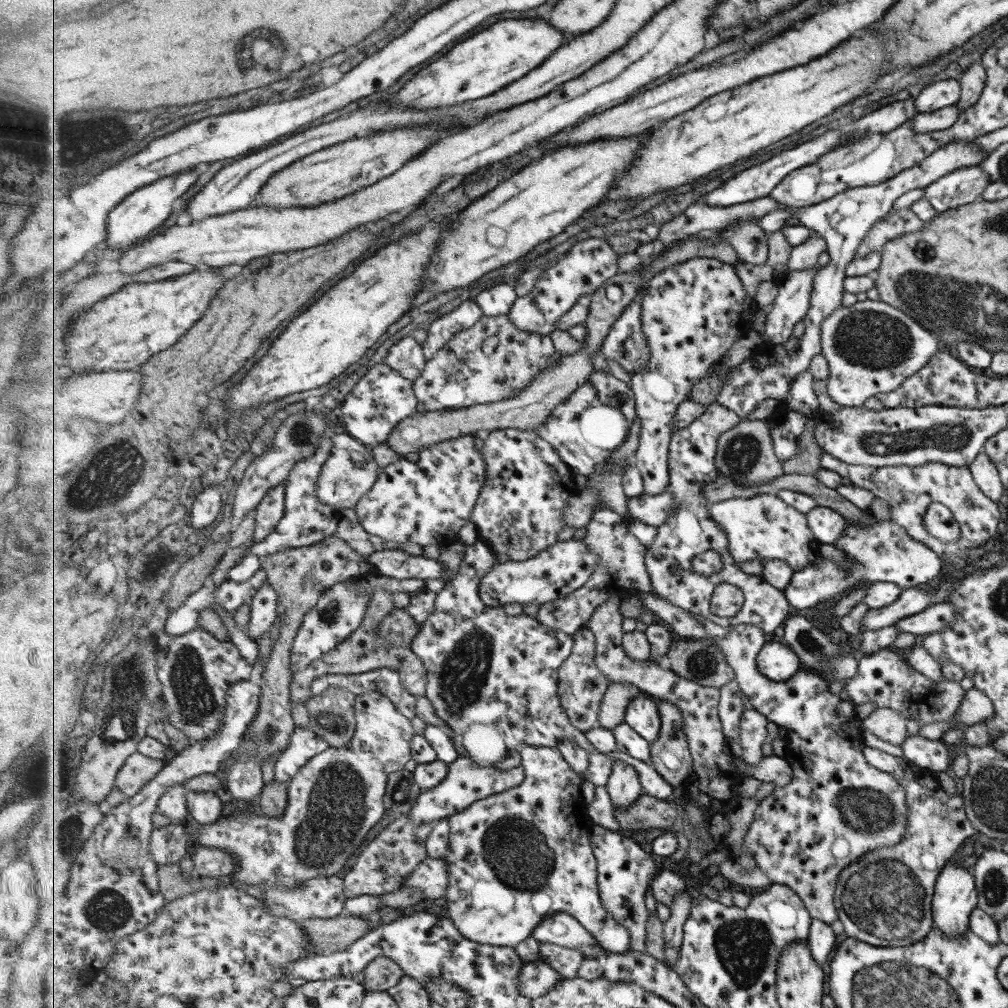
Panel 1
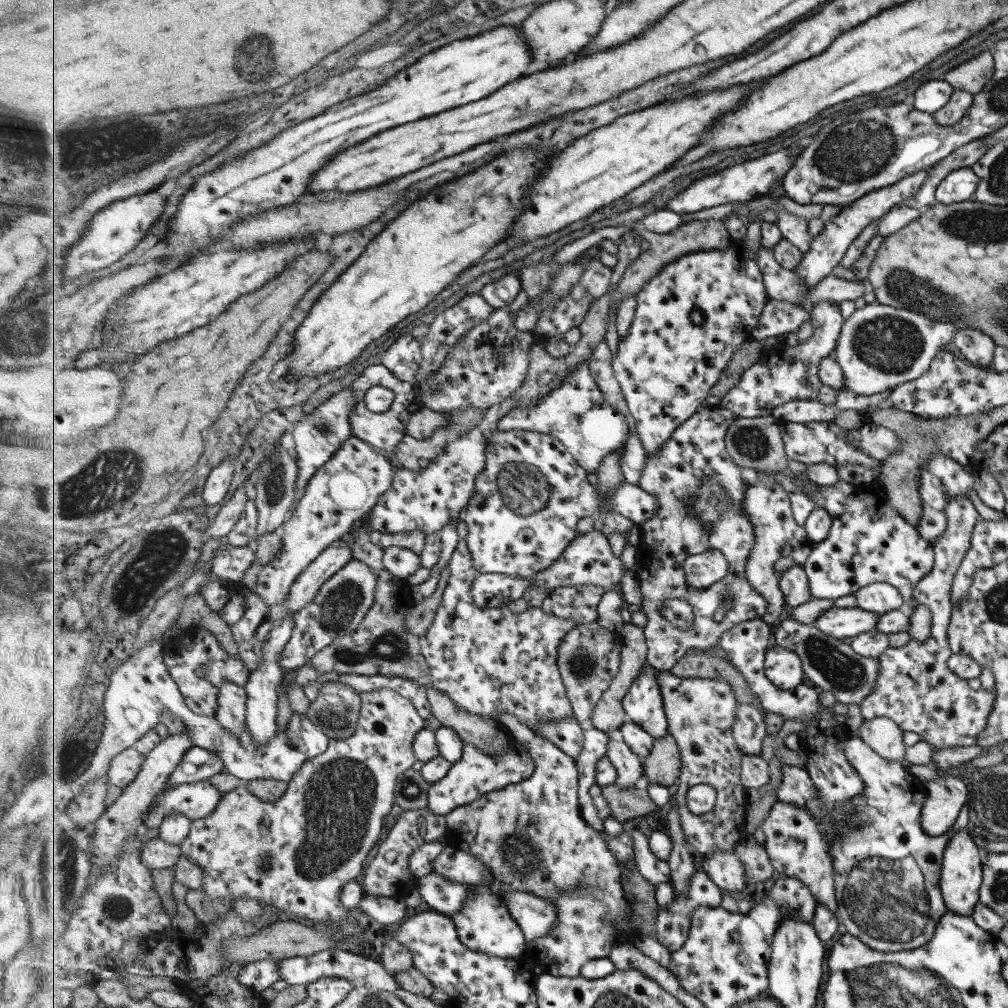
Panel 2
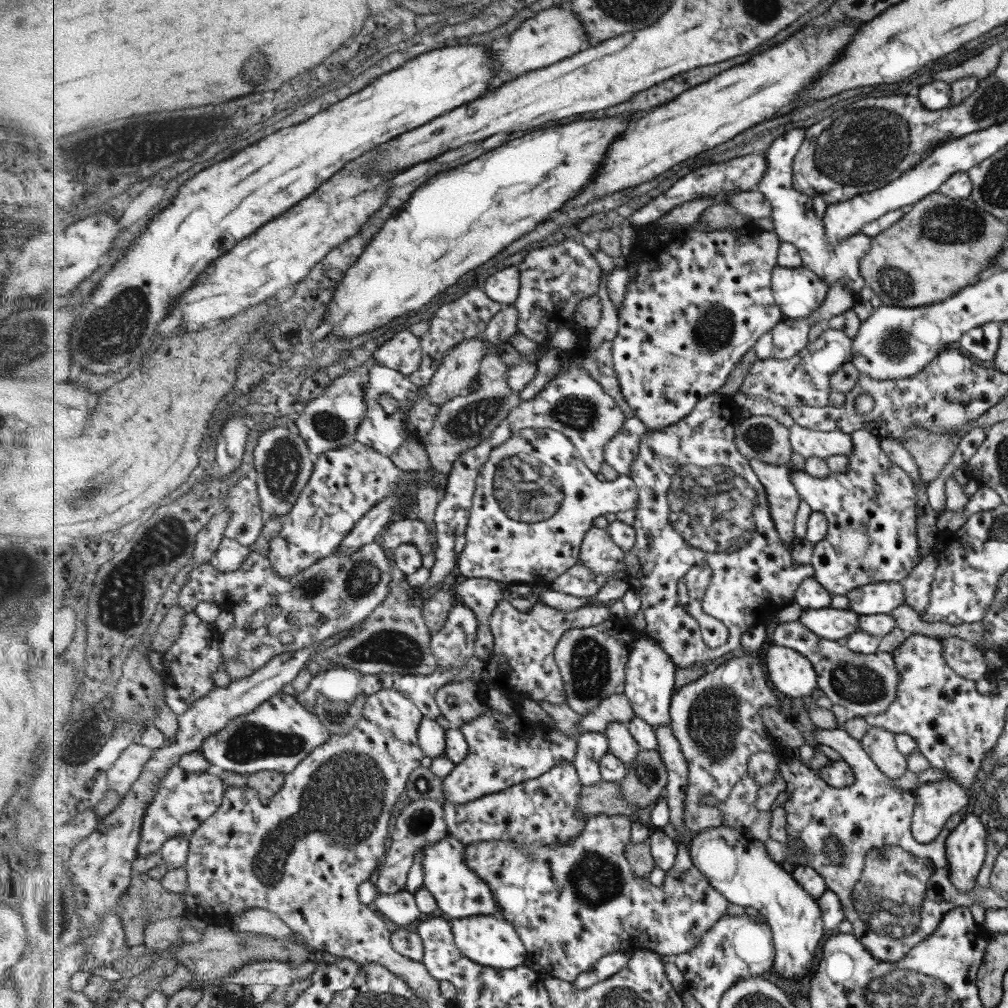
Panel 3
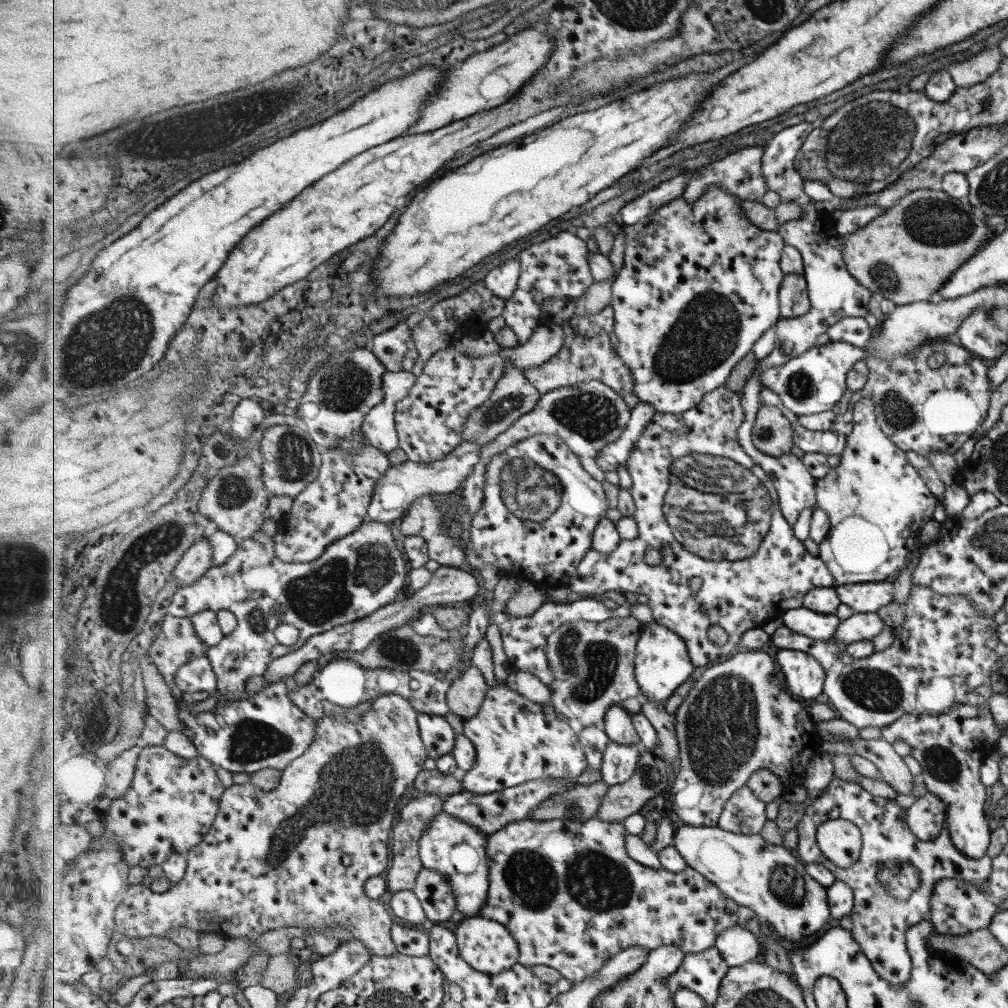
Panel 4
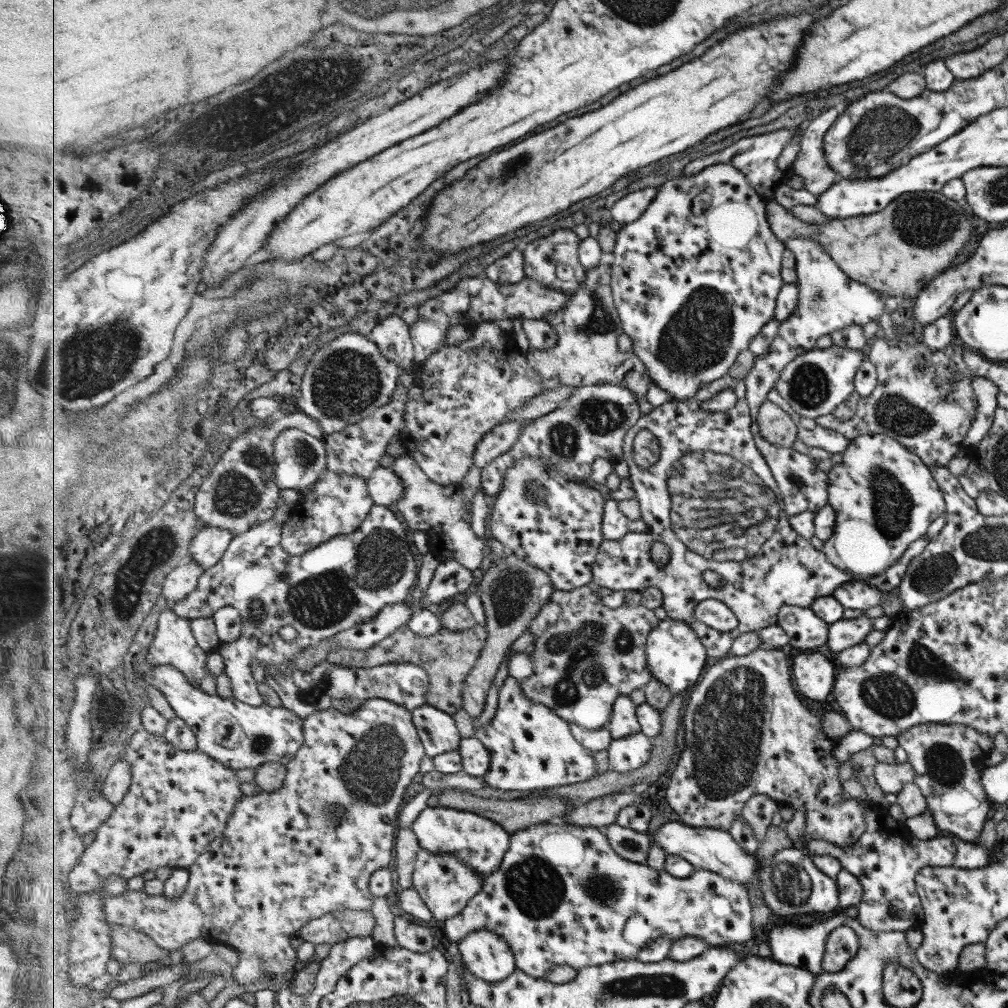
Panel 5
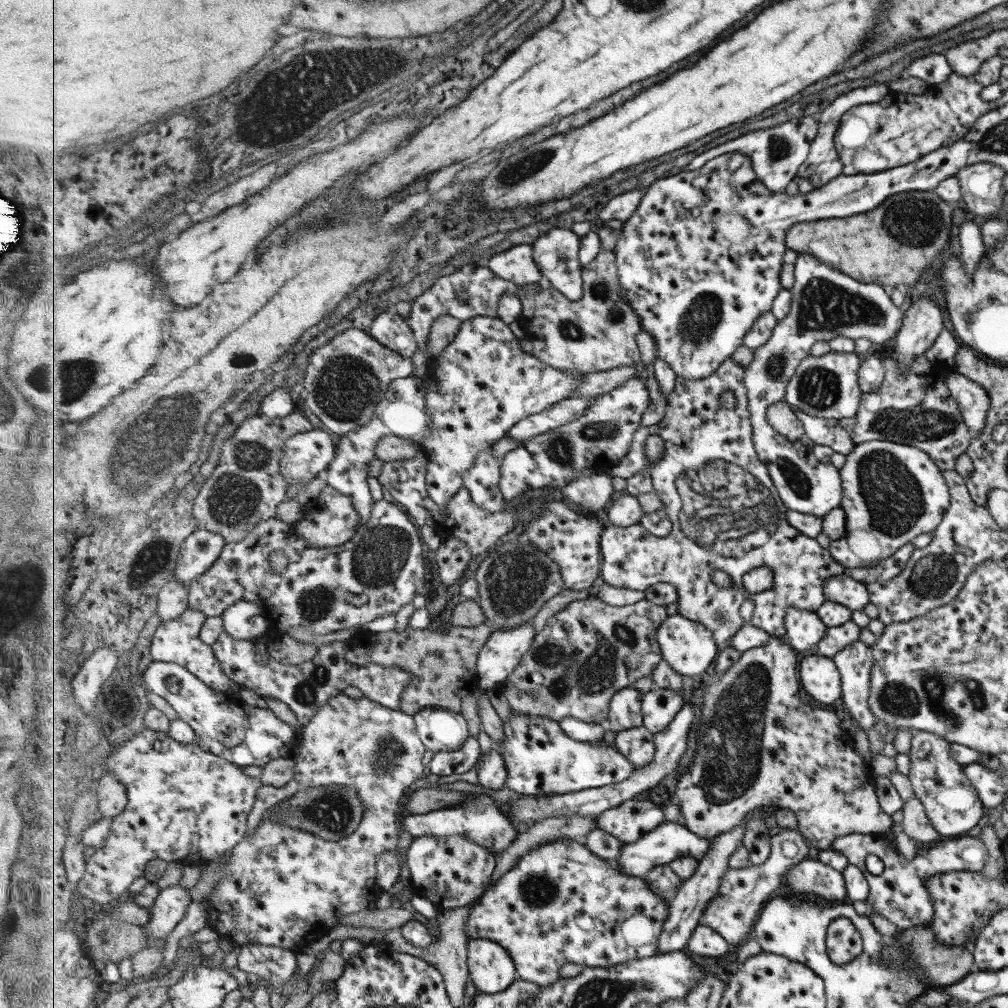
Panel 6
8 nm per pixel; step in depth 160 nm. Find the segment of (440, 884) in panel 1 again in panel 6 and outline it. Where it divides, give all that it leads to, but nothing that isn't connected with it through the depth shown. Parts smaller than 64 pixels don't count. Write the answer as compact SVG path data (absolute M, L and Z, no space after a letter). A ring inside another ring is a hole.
M784 829L772 837L772 853L762 865L751 865L747 869L729 867L722 876L719 892L704 908L701 924L716 930L729 944L739 945L741 940L751 938L754 926L765 903L779 892L786 874L802 860L809 859L809 846L798 829ZM563 839L560 841L546 842L540 844L539 848L533 850L521 857L517 864L502 874L500 881L496 885L490 885L490 888L480 897L480 903L475 903L471 909L468 921L466 922L466 931L472 938L491 939L506 947L510 955L514 958L518 969L519 978L529 980L542 988L550 986L561 979L562 968L569 962L585 964L587 967L608 967L621 965L627 961L635 959L644 959L655 956L659 950L659 939L662 936L664 925L670 915L670 904L662 899L650 885L650 882L643 877L632 877L625 871L620 871L612 861L601 858L594 853L583 840L572 841Z

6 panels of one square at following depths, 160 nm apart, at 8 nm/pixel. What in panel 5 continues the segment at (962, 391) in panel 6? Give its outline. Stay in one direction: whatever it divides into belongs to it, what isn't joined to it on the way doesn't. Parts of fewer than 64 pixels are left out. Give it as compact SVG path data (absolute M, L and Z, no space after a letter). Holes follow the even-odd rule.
M973 377L972 391L976 400L976 413L962 440L962 447L976 446L991 426L996 407L997 387L988 378Z

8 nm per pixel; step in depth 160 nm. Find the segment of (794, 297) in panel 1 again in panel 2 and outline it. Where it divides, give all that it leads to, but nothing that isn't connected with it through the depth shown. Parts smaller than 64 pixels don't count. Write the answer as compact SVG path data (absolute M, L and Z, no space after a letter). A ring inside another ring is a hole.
M933 166L929 167L929 169L904 176L901 180L889 186L865 193L847 205L847 207L844 205L844 208L838 214L830 218L830 221L824 225L820 233L811 239L811 250L804 253L803 260L794 268L795 274L802 278L802 282L808 288L813 288L817 285L818 281L831 274L833 266L840 262L847 248L858 238L861 230L877 217L881 218L881 216L887 214L893 205L898 206L898 202L908 199L918 189L924 178L931 174L931 168Z

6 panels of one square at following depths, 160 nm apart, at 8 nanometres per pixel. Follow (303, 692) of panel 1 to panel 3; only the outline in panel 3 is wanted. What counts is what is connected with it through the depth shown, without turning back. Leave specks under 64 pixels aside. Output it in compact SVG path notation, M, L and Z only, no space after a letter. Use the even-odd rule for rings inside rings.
M397 569L396 580L390 583L390 593L385 601L378 606L361 624L361 627L349 634L344 642L327 648L317 654L307 665L313 677L344 666L354 668L363 673L397 673L429 676L438 670L438 658L434 655L434 634L425 622L421 594L415 587L409 586L407 575Z

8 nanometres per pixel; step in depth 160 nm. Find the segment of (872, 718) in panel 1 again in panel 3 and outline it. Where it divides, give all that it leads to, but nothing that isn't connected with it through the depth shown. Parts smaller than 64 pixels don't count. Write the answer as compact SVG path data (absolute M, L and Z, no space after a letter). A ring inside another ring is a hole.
M867 726L865 734L860 739L861 745L879 772L892 781L903 776L906 769L906 756L895 749L893 738L895 733L880 726Z

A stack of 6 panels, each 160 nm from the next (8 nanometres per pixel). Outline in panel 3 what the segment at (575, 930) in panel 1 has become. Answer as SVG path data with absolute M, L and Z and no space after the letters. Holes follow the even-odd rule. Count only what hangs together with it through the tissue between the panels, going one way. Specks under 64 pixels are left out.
M448 833L439 842L423 848L426 850L423 861L423 868L426 872L424 886L438 899L441 915L450 920L467 918L478 914L497 916L500 912L500 906L493 889L475 870L464 863L466 846L467 844L463 844L459 838Z

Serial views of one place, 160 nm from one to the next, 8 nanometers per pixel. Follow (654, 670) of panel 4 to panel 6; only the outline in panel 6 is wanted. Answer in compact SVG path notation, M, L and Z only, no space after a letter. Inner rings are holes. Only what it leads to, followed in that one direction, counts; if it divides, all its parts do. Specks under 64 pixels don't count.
M677 612L669 615L659 627L659 643L662 644L662 657L683 676L699 676L707 672L707 668L715 662L720 648L715 641L714 632L702 622L691 620L686 615Z

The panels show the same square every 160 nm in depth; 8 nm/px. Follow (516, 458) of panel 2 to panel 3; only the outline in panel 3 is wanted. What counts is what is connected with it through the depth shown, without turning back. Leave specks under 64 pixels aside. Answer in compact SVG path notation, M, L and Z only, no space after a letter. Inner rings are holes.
M523 429L506 440L501 446L495 447L490 454L490 459L483 465L477 478L478 488L475 491L474 506L471 510L470 522L466 531L466 546L459 553L457 575L461 578L485 578L495 580L501 583L537 585L548 587L561 577L561 574L567 573L573 566L579 564L583 542L586 541L586 535L594 529L593 521L599 516L605 514L617 514L625 511L639 511L639 489L635 484L634 478L630 475L620 475L617 480L603 481L595 477L595 472L586 465L578 447L571 442L571 439L563 434L562 431L555 429Z

